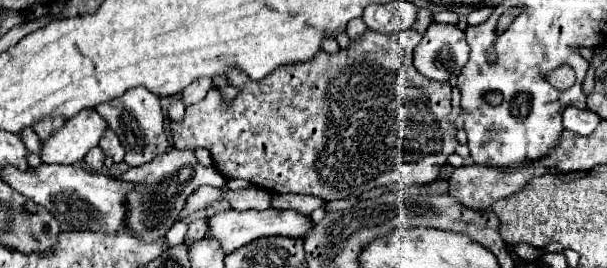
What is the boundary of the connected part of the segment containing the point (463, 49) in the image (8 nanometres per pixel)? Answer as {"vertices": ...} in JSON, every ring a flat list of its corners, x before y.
{"vertices":[[431,23,425,31,421,43,415,47,415,67,419,73,423,73,427,79,435,81,449,81,451,75,459,75,465,63,469,61,469,45,465,41,465,33,457,25,443,25,443,23]]}

